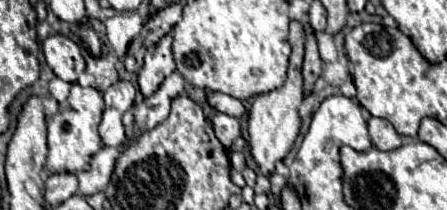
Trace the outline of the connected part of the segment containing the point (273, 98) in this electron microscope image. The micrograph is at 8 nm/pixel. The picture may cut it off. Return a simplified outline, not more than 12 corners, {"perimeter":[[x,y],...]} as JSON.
{"perimeter":[[289,23],[287,79],[249,109],[249,147],[263,175],[299,133],[305,25]]}

